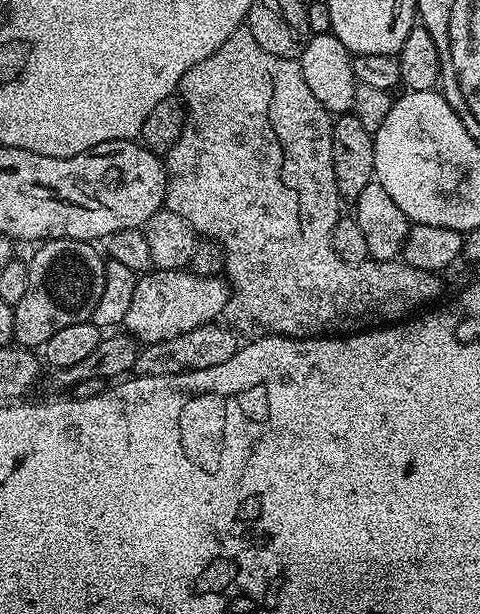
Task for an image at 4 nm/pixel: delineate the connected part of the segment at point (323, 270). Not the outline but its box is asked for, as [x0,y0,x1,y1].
[164,28,442,340]

